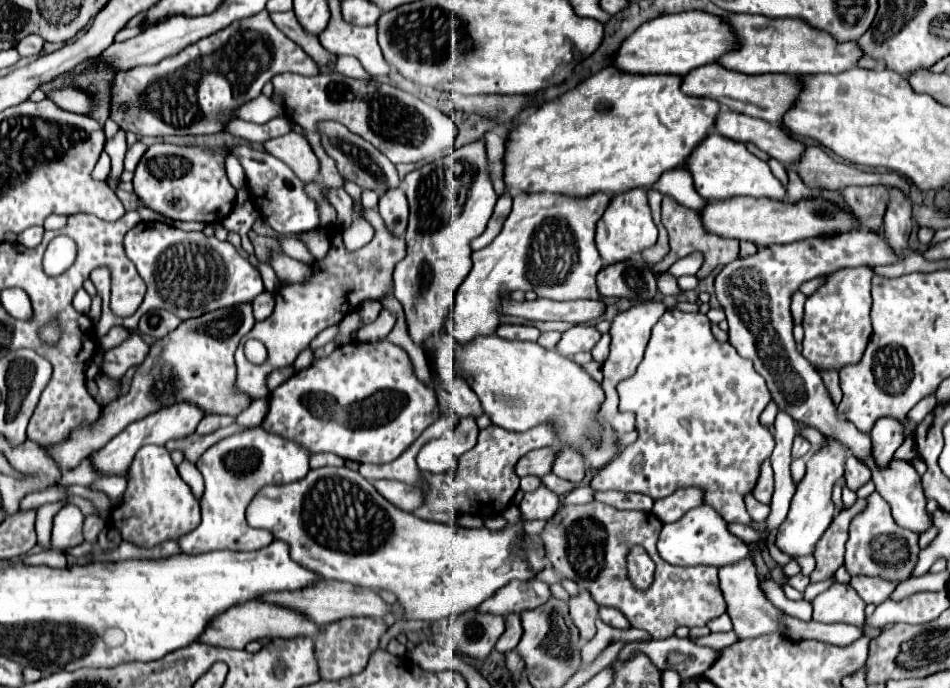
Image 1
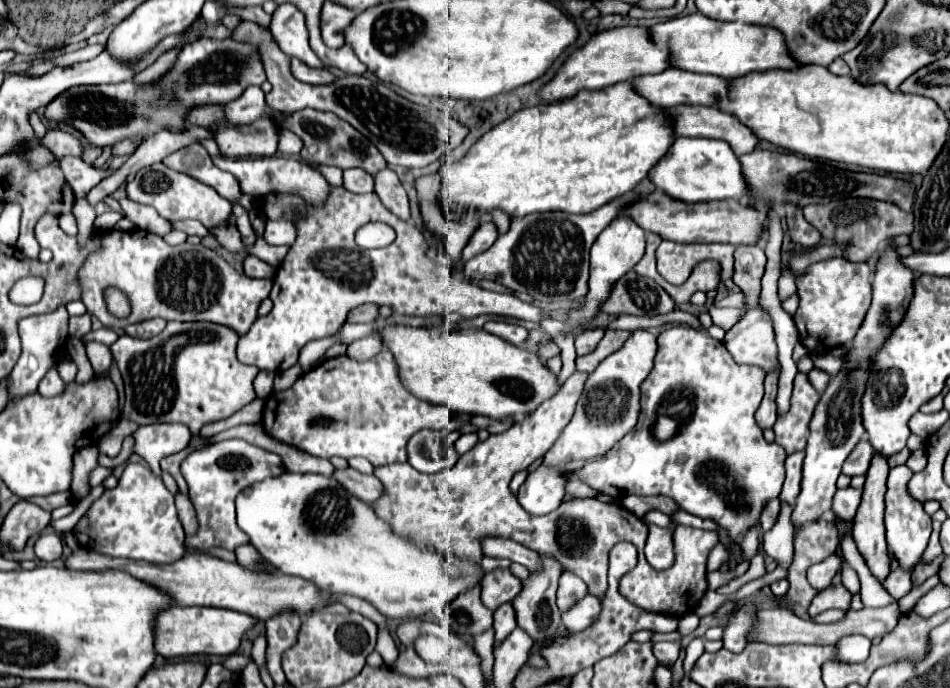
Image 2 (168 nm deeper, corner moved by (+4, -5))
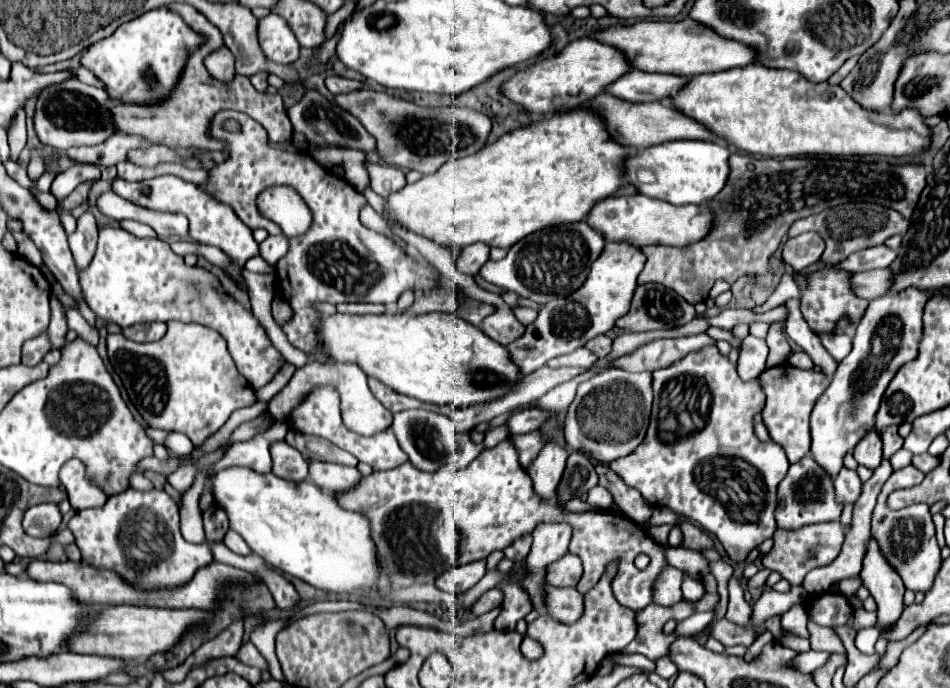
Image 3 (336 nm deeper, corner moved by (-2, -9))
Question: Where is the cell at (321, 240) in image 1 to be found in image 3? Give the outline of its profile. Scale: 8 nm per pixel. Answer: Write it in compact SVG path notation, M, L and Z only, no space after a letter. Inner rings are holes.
M164 174L164 176L156 176L152 180L140 180L140 182L126 182L126 180L116 178L114 184L112 184L112 190L116 194L120 194L122 198L126 198L126 200L138 204L138 206L144 206L144 208L186 214L188 220L190 220L190 236L192 238L196 238L200 244L218 246L228 256L234 258L236 266L234 268L228 268L226 272L232 278L236 278L240 282L240 286L244 288L244 284L242 284L242 280L238 276L238 268L242 268L248 258L258 256L258 244L252 238L252 230L236 216L236 212L228 204L216 200L212 194L204 192L196 184L186 182L180 176L172 176L172 174Z

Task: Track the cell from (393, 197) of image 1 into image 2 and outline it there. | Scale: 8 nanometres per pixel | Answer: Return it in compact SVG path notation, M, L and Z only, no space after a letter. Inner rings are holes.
M384 168L374 176L374 192L380 196L384 206L402 220L410 218L410 206L406 190L402 188L394 170Z

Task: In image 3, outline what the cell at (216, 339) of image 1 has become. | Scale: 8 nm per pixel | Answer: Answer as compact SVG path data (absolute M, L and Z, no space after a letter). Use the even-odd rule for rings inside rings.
M168 322L168 332L158 342L134 342L124 338L122 334L108 334L108 356L122 378L122 384L130 396L130 402L140 412L144 422L150 428L182 432L186 434L196 448L200 448L206 438L216 434L230 418L230 414L238 408L256 404L256 392L250 382L238 372L232 356L228 354L226 340L202 326L202 324L182 324L182 322Z

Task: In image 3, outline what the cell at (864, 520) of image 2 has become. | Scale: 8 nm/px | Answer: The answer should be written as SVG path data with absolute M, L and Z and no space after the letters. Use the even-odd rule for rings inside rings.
M874 536L870 538L866 546L866 556L860 572L862 584L870 590L878 604L878 628L886 628L898 620L898 614L902 614L902 596L904 596L904 584L898 572L894 572L894 566L882 556L882 550Z

